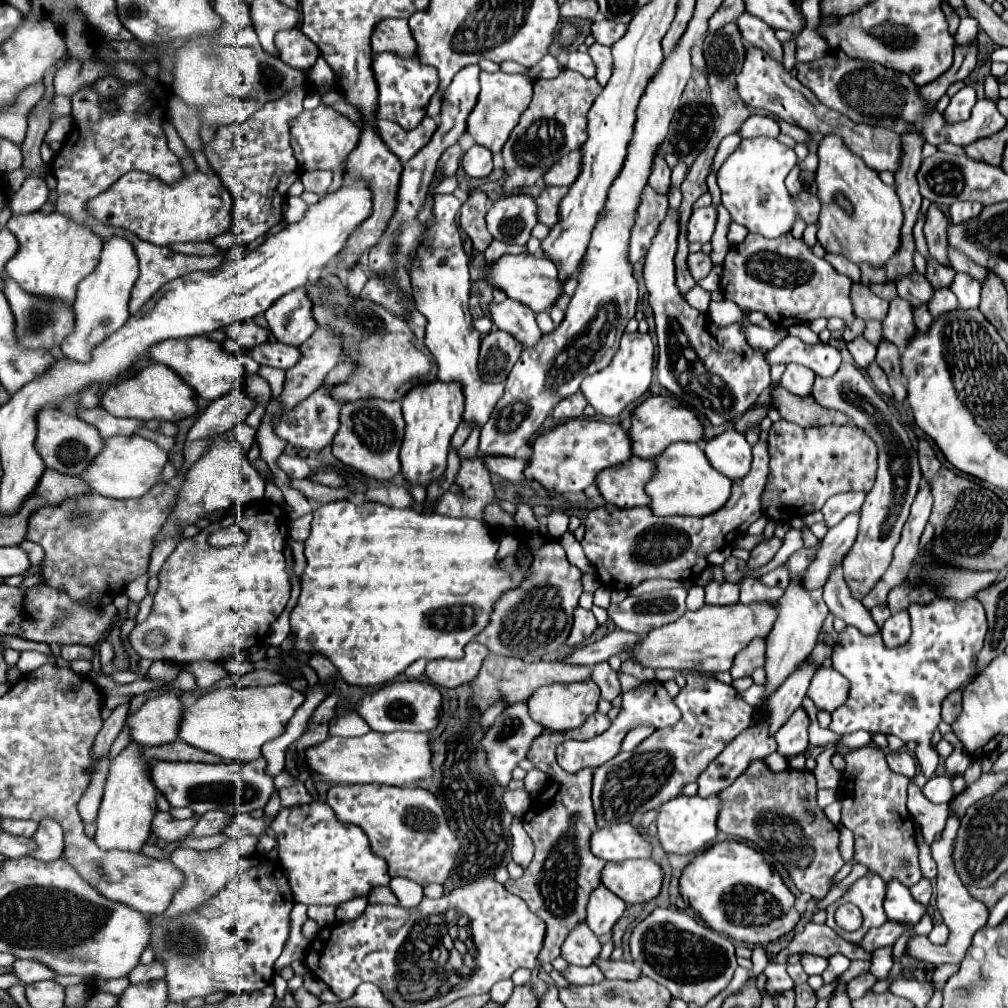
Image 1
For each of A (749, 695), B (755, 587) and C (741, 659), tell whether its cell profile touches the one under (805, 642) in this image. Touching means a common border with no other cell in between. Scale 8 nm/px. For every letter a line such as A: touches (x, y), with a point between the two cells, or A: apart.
A: touches (762, 694)
B: touches (780, 597)
C: touches (764, 653)

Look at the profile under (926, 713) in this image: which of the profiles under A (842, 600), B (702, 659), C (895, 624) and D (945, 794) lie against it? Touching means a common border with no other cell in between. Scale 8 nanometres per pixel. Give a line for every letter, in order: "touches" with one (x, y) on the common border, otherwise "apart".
A: touches (862, 632)
B: apart
C: touches (907, 641)
D: touches (927, 781)

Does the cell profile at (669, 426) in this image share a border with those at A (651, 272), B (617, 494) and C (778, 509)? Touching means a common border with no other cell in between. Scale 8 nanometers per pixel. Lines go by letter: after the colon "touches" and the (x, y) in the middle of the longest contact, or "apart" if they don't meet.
A: touches (682, 403)
B: touches (642, 457)
C: apart

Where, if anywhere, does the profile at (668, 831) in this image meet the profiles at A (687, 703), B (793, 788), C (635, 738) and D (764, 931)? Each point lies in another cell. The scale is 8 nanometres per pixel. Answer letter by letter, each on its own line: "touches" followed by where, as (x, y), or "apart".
A: touches (667, 800)
B: touches (718, 812)
C: apart
D: touches (701, 851)

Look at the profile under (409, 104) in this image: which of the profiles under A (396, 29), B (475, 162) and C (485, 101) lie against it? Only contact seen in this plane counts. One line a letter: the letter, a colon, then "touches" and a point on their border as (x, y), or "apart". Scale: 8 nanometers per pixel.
A: touches (395, 54)
B: apart
C: apart

